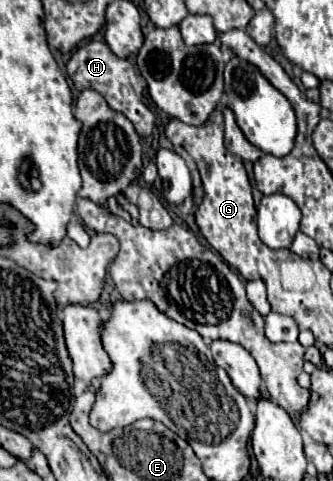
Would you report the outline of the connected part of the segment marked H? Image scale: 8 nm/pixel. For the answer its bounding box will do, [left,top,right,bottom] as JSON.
[66,41,154,139]

